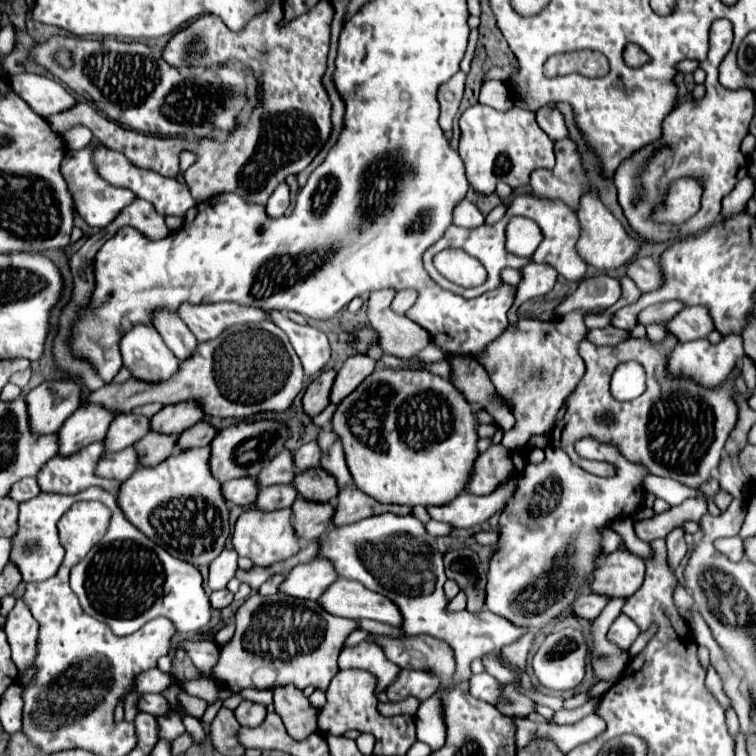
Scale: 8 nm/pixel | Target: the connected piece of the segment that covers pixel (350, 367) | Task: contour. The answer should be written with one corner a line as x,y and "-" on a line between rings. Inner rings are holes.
364,354
350,356
338,370
338,376
332,386
330,402
338,404
340,400
344,400
344,396
352,394
360,386
360,382
364,382
364,376
370,376
374,370
376,370
376,360
372,360
370,356

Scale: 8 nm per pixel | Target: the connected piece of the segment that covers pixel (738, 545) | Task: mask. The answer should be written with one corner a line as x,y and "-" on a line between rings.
720,538
720,540
714,540
716,544
716,550
722,552
726,558
730,558
732,562
738,562
744,558
744,544
742,544
742,538

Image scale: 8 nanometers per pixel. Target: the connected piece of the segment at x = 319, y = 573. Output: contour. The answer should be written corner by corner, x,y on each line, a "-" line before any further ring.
312,560
292,568
278,590
292,598
318,600
324,588
328,588
336,578
338,576
328,560

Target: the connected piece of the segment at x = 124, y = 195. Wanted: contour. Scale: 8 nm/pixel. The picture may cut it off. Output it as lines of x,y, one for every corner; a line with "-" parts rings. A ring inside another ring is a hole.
86,146
84,150
78,152
68,152
62,160
62,172
64,178
68,182
68,188
72,190
72,194
76,196
76,212
90,224
96,228
106,228
122,210
124,206
132,204
132,200
136,198
134,192
126,190
126,188
114,188
108,182
104,182
92,166
92,158
90,158
90,148

